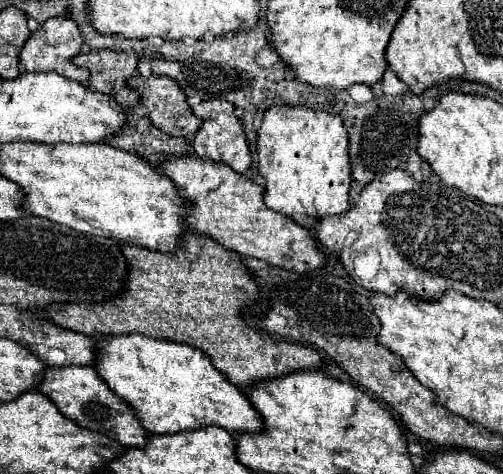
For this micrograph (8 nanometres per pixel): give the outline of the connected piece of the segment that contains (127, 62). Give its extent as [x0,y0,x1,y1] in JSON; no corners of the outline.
[72,49,140,109]

